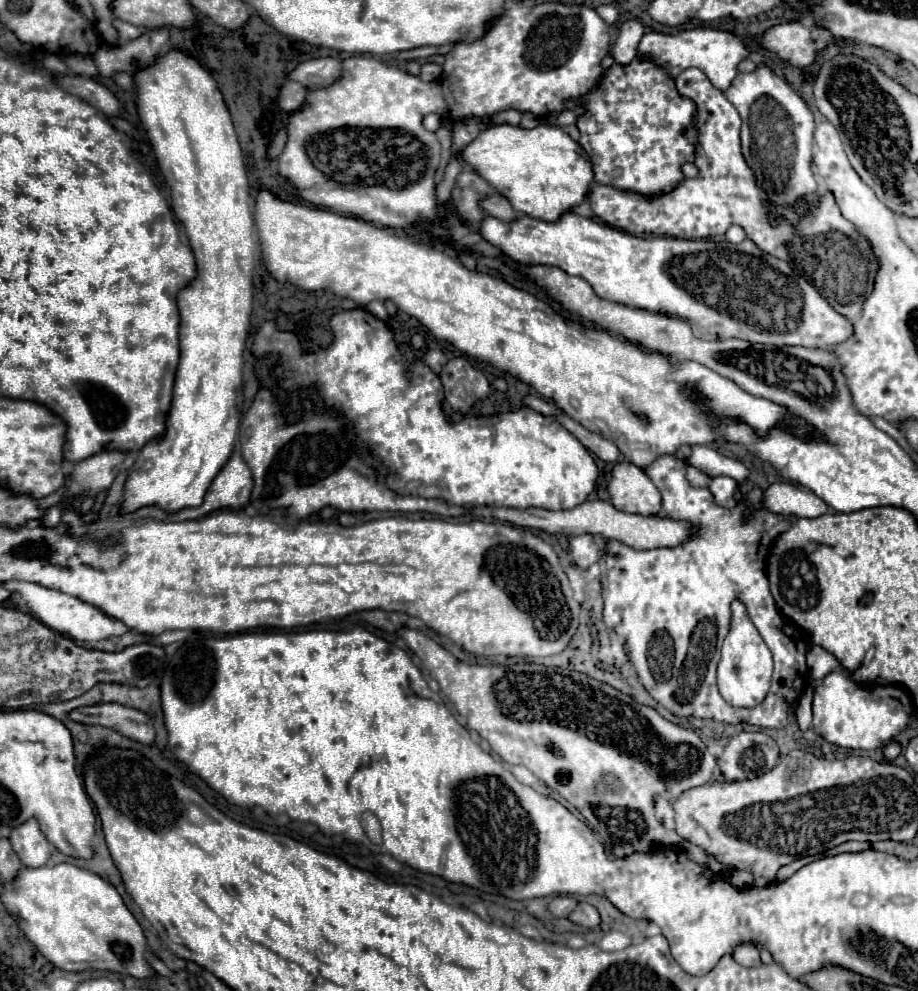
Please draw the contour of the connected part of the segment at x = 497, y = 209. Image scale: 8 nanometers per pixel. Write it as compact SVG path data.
M493 194L493 196L483 198L483 200L479 202L479 206L483 208L485 214L495 216L495 218L499 218L499 220L505 220L505 222L507 222L507 220L515 220L515 210L511 208L509 200L507 200L505 196L501 196L501 194Z

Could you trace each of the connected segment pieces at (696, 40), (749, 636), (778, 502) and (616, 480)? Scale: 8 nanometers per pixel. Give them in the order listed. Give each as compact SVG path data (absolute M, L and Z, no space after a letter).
M691 28L691 30L679 30L677 34L661 34L661 32L645 34L639 42L637 56L639 58L649 56L651 62L659 68L665 68L671 78L695 66L707 74L707 78L713 82L715 88L727 90L737 74L737 64L749 56L749 46L745 46L741 38L729 32L721 32L713 28Z
M733 600L731 604L731 628L729 634L723 642L721 648L721 660L717 666L717 686L721 696L725 698L727 704L735 708L753 708L769 692L771 684L771 674L773 674L773 658L771 650L763 642L761 634L753 626L751 618L747 616L747 608L741 600Z
M775 482L763 492L761 506L767 512L797 516L797 518L817 518L827 514L829 506L811 490L803 490L791 482Z
M629 462L615 464L607 490L617 510L641 516L653 516L661 510L661 494L655 484L643 470Z

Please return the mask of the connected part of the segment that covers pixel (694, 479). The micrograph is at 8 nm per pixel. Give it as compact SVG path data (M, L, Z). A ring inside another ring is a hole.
M693 466L687 468L687 480L691 480L691 484L695 484L695 486L707 486L711 482L711 478L707 474L703 474L701 470L697 470Z

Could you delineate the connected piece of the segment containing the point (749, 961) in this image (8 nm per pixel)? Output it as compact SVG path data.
M741 942L735 950L733 950L733 958L743 964L743 966L761 966L761 960L759 960L759 950L755 944L749 944L749 942Z

